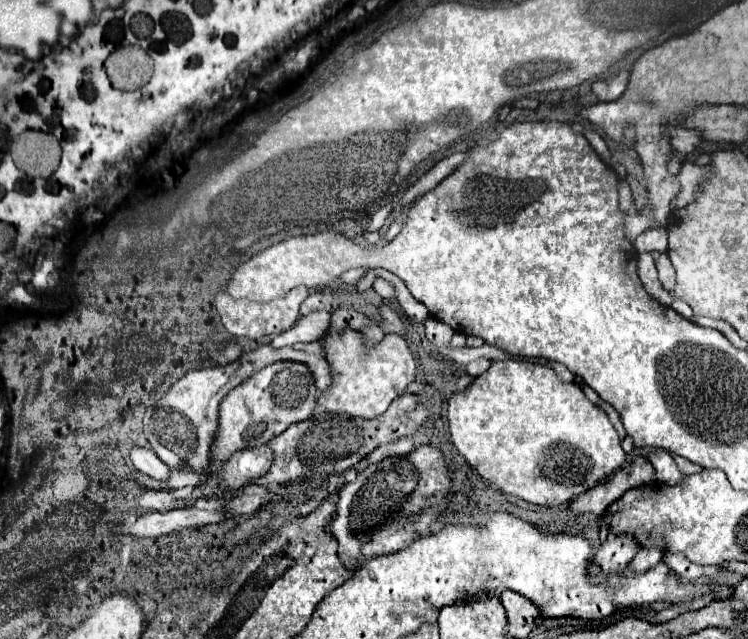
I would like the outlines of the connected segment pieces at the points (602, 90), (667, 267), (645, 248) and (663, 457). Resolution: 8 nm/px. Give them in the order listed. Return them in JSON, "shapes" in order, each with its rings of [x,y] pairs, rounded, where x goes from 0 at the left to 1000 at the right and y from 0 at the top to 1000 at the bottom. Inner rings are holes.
{"shapes":[[[[832,110],[824,119],[813,122],[813,125],[799,125],[791,131],[791,144],[799,150],[799,156],[805,160],[816,160],[829,153],[829,147],[834,144],[834,135],[840,131],[840,113]]],[[[885,397],[885,401],[880,404],[880,410],[877,410],[877,419],[880,419],[880,435],[882,435],[885,448],[888,448],[893,457],[898,457],[898,451],[901,451],[901,416],[898,416],[896,404],[893,404],[890,397]]],[[[864,360],[858,363],[850,376],[848,385],[853,394],[890,394],[893,391],[893,366],[890,363],[880,363],[880,360]]],[[[874,704],[869,714],[869,723],[877,736],[877,748],[893,761],[906,761],[914,754],[917,742],[912,742],[898,717],[898,710],[893,710],[890,704]]]]}

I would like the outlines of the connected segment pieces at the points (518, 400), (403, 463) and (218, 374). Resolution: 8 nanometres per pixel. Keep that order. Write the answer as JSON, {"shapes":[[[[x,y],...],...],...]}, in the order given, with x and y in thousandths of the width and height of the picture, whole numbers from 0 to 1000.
{"shapes":[[[[663,563],[647,585],[634,592],[623,613],[607,617],[599,632],[602,682],[610,704],[647,751],[703,786],[725,792],[759,789],[765,779],[816,748],[816,742],[824,742],[837,717],[826,676],[810,645],[794,635],[775,604],[746,598],[741,579],[725,570]]],[[[561,698],[545,714],[521,714],[505,726],[492,729],[476,745],[473,754],[463,757],[463,764],[452,770],[452,801],[449,801],[452,811],[441,817],[441,836],[447,836],[447,842],[455,851],[452,858],[455,873],[463,883],[479,889],[481,883],[487,883],[487,876],[503,867],[537,861],[559,839],[575,836],[575,820],[588,808],[588,801],[596,798],[594,773],[599,767],[602,767],[602,739],[594,726],[588,704],[578,698]]],[[[433,532],[428,535],[414,535],[414,538],[393,538],[382,545],[364,545],[361,538],[342,545],[334,554],[324,554],[321,563],[302,570],[302,573],[289,573],[289,576],[270,576],[270,579],[257,579],[246,592],[241,592],[227,613],[203,638],[198,638],[195,654],[193,654],[193,682],[198,685],[203,704],[211,710],[211,717],[230,736],[243,736],[251,732],[265,742],[278,742],[283,729],[283,695],[291,679],[291,635],[302,623],[307,610],[313,610],[318,601],[332,595],[342,579],[366,570],[372,563],[398,563],[414,573],[425,610],[441,607],[444,585],[436,567],[436,548],[433,548]]]]}

